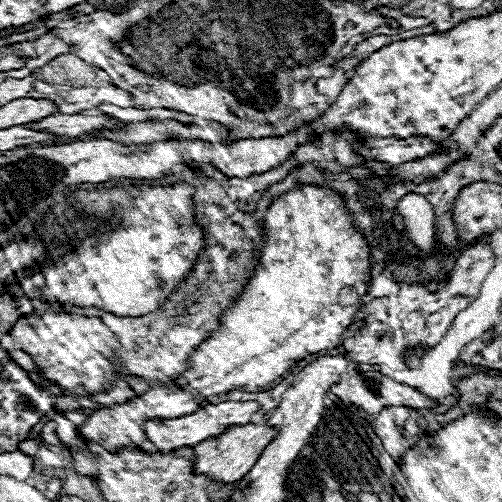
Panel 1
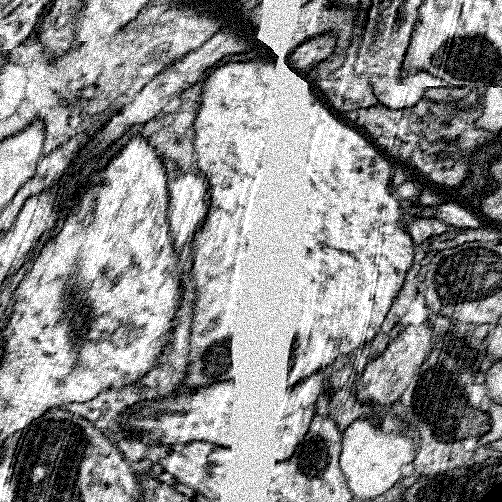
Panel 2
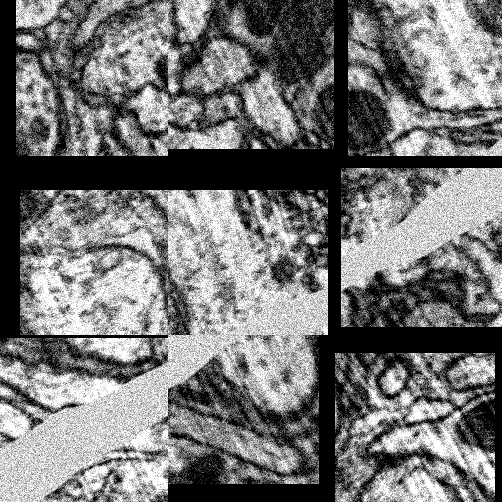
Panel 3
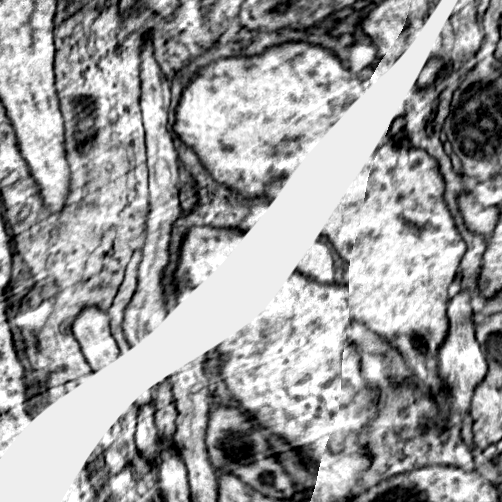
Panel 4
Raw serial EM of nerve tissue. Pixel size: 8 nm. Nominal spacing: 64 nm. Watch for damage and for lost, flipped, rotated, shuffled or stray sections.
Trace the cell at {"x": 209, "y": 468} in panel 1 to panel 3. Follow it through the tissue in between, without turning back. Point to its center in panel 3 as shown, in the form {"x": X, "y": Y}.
{"x": 217, "y": 63}

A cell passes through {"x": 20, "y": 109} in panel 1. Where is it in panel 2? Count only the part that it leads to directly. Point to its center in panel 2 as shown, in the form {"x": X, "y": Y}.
{"x": 15, "y": 163}

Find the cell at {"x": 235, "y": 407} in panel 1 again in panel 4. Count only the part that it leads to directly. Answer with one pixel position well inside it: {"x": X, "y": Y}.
{"x": 461, "y": 361}

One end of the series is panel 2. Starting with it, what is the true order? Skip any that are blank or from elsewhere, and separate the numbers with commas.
2, 4, 3, 1

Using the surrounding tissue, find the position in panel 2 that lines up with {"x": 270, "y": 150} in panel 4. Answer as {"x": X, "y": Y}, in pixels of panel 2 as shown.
{"x": 243, "y": 162}

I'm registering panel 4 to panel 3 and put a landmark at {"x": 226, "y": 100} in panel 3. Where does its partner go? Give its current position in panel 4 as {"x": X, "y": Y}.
{"x": 477, "y": 259}

